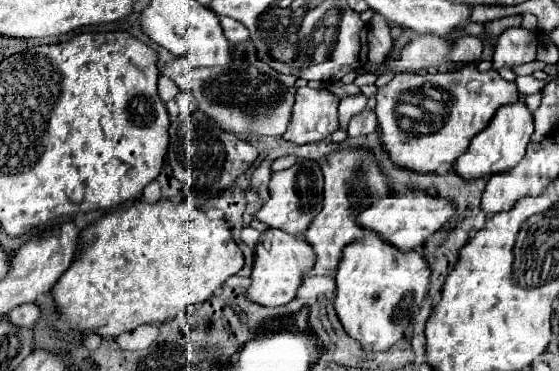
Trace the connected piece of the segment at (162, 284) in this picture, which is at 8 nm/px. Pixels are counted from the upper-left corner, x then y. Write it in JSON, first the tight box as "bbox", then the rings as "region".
{"bbox":[51,198,243,338],"region":[[[141,198],[127,210],[107,212],[97,220],[97,226],[91,224],[81,232],[75,260],[51,292],[59,310],[59,322],[55,326],[61,332],[73,332],[79,336],[95,332],[99,336],[115,338],[141,324],[171,320],[187,306],[203,304],[229,276],[237,274],[241,268],[243,252],[233,240],[231,228],[223,218],[209,220],[203,210],[193,208],[185,200],[179,204],[171,200],[149,204]]]}

